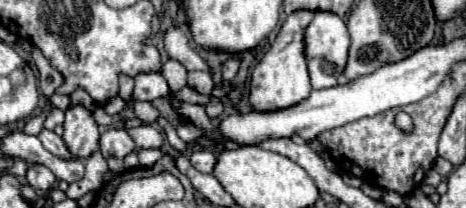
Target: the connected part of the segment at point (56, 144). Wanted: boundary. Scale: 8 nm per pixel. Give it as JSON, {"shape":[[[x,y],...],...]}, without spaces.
{"shape":[[[41,129],[41,133],[39,133],[37,137],[39,137],[39,141],[45,145],[45,149],[51,151],[53,155],[57,155],[57,157],[61,157],[61,159],[71,159],[71,153],[67,151],[63,139],[61,139],[59,135],[55,135],[53,131]]]}

